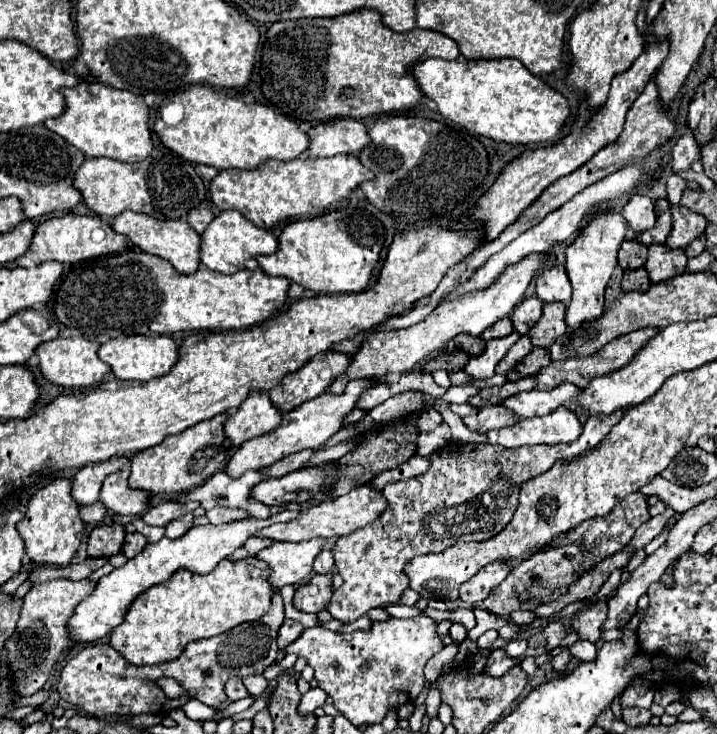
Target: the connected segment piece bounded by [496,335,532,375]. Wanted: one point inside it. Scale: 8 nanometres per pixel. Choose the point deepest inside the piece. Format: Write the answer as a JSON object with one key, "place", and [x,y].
{"place":[522,347]}

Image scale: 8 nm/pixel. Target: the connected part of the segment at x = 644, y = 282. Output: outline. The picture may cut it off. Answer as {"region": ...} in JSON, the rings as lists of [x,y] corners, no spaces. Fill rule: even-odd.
{"region":[[[644,267],[634,271],[624,271],[624,277],[622,277],[624,291],[646,291],[648,287],[650,287],[650,277]]]}

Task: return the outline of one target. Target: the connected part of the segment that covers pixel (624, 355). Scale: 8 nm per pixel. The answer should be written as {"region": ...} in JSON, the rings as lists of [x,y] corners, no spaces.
{"region":[[[650,327],[638,329],[638,331],[626,333],[626,335],[618,337],[618,339],[614,339],[614,341],[610,341],[608,345],[604,345],[598,353],[594,353],[594,355],[590,355],[590,357],[568,357],[568,359],[562,359],[562,361],[558,361],[558,363],[552,361],[548,367],[544,367],[544,369],[540,369],[536,375],[532,375],[532,377],[536,379],[536,387],[538,387],[540,391],[544,391],[544,389],[554,389],[554,387],[560,385],[560,383],[572,383],[572,385],[576,385],[578,389],[584,389],[584,385],[588,385],[592,377],[600,377],[602,373],[610,373],[612,369],[620,369],[622,365],[630,363],[632,357],[634,357],[634,353],[638,353],[638,349],[642,349],[642,345],[644,345],[650,337],[654,337],[654,333],[656,333],[656,329],[650,329]]]}

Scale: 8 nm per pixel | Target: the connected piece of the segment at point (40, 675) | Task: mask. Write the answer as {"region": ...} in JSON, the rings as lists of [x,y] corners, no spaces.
{"region":[[[56,579],[56,581],[36,583],[26,593],[16,633],[10,641],[6,641],[8,663],[10,663],[10,671],[14,675],[20,697],[40,691],[50,675],[50,669],[56,665],[60,653],[72,647],[72,641],[68,639],[68,631],[66,631],[66,621],[74,613],[76,605],[84,597],[88,597],[94,587],[96,583],[92,579],[82,579],[82,581]]]}

